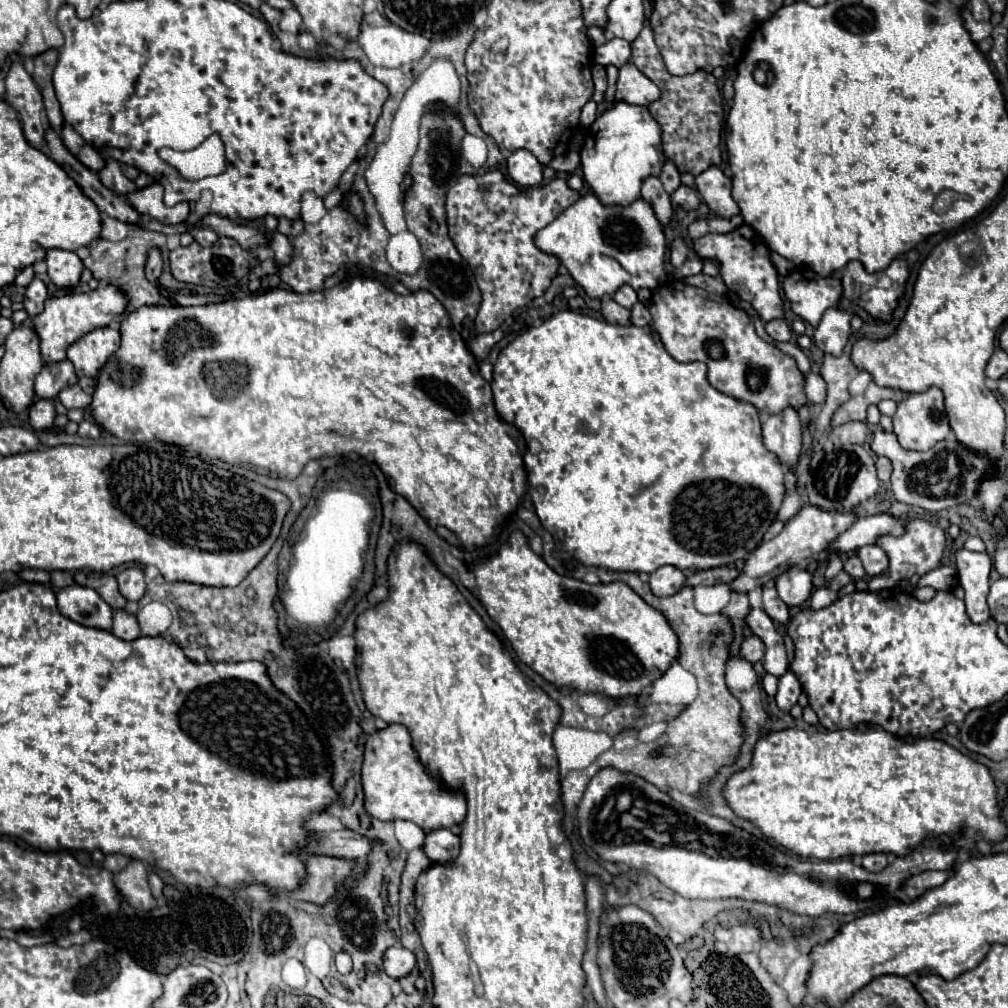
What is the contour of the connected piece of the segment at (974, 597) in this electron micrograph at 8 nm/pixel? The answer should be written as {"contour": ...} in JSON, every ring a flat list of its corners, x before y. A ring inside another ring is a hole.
{"contour":[[960,549,956,553,956,569,958,581,966,591,964,603,970,621,972,623,988,621,990,619,988,589,990,589,992,559,988,557,988,553,972,553,968,549]]}

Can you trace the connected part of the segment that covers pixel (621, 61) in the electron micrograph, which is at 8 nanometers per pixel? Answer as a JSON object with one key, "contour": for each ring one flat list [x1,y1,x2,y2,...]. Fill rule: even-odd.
{"contour":[[610,39,604,45,596,47,594,59,602,67,608,67,608,65,622,67,630,61,630,43,624,39]]}

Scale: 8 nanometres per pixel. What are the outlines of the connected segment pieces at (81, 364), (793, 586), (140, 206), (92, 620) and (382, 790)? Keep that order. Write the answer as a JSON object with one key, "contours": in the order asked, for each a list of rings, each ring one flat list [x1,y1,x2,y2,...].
{"contours":[[[98,327,68,347,68,359,74,363,78,377,96,377,100,367,118,347,120,331,112,327]],[[790,567,776,579,776,589,788,607,800,607,810,599,812,575,802,567]],[[158,183,146,187,146,189,140,189,136,193,130,193,128,195,130,203,134,205,134,209,142,215,148,215,150,219,156,219,164,225,178,225,178,223,184,223,190,209,188,209,188,203,176,203,172,209,166,207,162,203,162,187]],[[70,585,60,589,56,599,64,617,70,617,86,627,96,627,102,631,112,629,112,609,94,589]],[[388,725,386,729,376,731,368,737,364,745,362,787,366,813,380,821,406,819,416,823,424,831,432,831,442,827,456,827,466,815,464,795,456,791,450,793,446,787,442,787,438,781,424,773,412,747,410,733,404,725]]]}

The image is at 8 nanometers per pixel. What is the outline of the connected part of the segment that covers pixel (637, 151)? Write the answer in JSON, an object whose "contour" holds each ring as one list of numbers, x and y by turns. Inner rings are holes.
{"contour":[[624,101,614,103,590,127,592,149,580,153,584,181,590,185,602,205,630,205,640,197,640,187,652,173,660,175,664,165,664,151,660,141,660,125,646,107,628,105]]}

